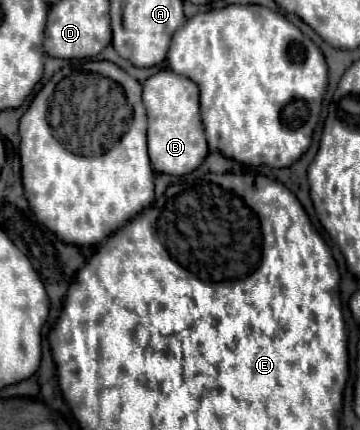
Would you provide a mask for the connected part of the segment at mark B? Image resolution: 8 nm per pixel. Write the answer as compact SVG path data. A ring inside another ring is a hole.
M169 69L155 73L143 83L143 103L149 115L149 159L157 173L187 175L207 157L207 141L199 117L199 87Z

